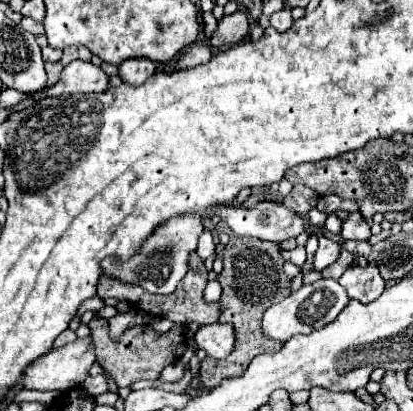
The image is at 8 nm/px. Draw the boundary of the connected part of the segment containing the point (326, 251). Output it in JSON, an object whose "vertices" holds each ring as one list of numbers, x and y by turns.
{"vertices":[[321,235,319,237,319,249,317,249,315,257,313,257,313,269,315,271,323,271,327,265,337,261,339,253,341,253,341,247,335,241,331,241,331,239]]}

